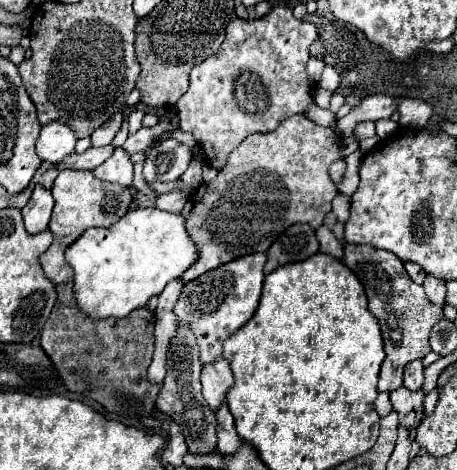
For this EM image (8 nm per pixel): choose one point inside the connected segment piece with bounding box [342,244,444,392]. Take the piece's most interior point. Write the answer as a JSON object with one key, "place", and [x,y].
{"place":[405,315]}

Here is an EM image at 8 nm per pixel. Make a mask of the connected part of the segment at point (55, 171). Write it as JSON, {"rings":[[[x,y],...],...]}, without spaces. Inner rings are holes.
{"rings":[[[90,146],[86,152],[82,152],[82,154],[76,154],[76,152],[74,152],[74,154],[70,154],[68,158],[64,158],[64,160],[60,160],[60,162],[56,162],[56,164],[44,162],[42,170],[46,170],[46,188],[52,188],[56,176],[58,176],[62,170],[66,170],[66,168],[70,168],[70,170],[94,170],[96,166],[100,166],[100,164],[108,158],[108,154],[112,154],[112,150],[114,150],[114,146],[104,146],[104,148],[92,148],[92,146]],[[50,170],[52,170],[52,184],[48,182],[48,180],[50,180],[50,178],[48,178]]]}

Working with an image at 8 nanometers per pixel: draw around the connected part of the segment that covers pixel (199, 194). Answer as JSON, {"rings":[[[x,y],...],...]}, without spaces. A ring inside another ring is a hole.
{"rings":[[[300,114],[286,118],[274,132],[248,136],[246,142],[230,154],[226,166],[218,172],[218,176],[194,190],[182,210],[188,234],[192,234],[194,242],[200,246],[200,258],[190,266],[188,272],[182,274],[182,282],[190,282],[200,274],[218,268],[220,264],[238,258],[240,254],[266,252],[272,242],[296,222],[310,224],[316,230],[330,212],[332,198],[338,194],[332,178],[328,176],[328,166],[340,158],[340,148],[342,146],[336,130],[316,126]]]}

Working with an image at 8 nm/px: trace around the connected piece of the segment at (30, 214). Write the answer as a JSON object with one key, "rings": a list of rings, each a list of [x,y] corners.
{"rings":[[[36,186],[30,202],[22,208],[24,228],[28,230],[28,234],[38,234],[48,228],[52,208],[54,208],[52,194],[48,190],[44,190],[42,186]]]}

